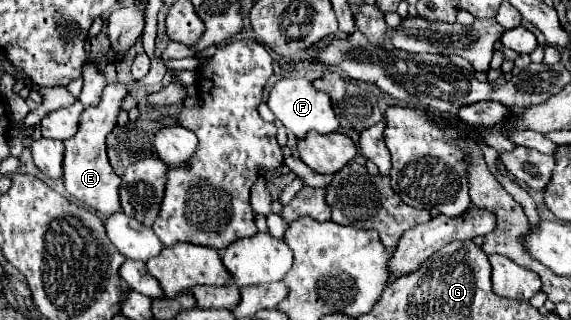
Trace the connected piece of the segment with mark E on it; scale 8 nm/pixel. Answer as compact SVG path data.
M122 83L106 85L106 89L102 91L102 97L100 97L100 103L84 109L78 133L64 141L64 147L66 147L64 187L66 187L66 191L102 215L114 215L122 209L120 197L118 197L120 177L114 173L114 169L108 163L106 135L116 125L116 117L120 113L120 101L124 97L126 97L126 85L122 85Z

